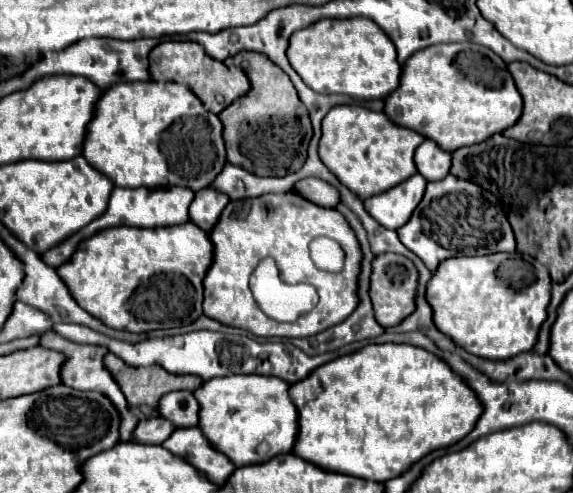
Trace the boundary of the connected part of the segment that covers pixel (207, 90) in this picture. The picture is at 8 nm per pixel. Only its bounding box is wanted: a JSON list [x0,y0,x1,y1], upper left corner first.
[150,41,250,113]

